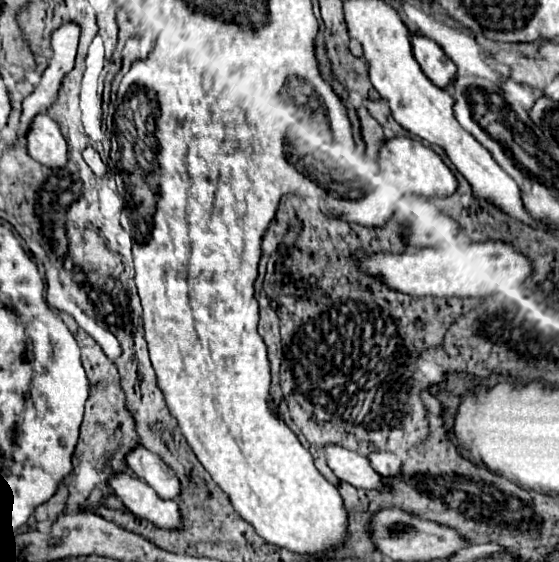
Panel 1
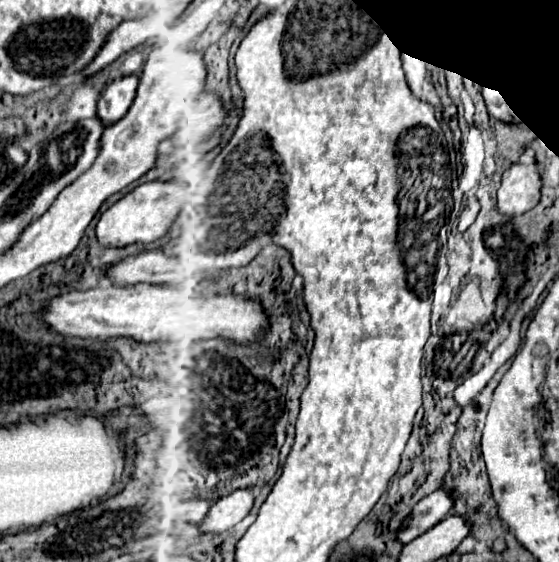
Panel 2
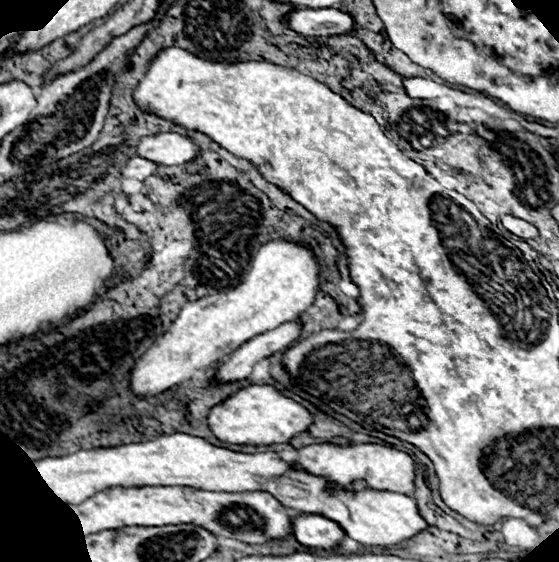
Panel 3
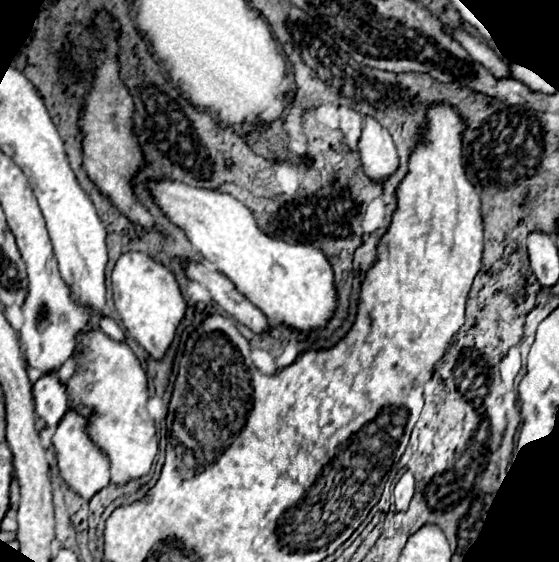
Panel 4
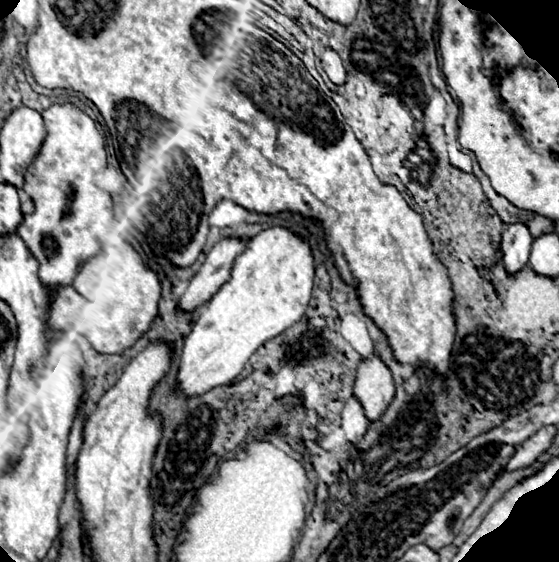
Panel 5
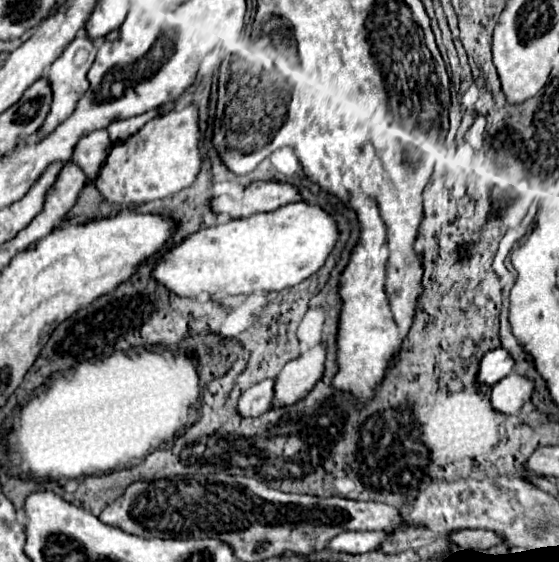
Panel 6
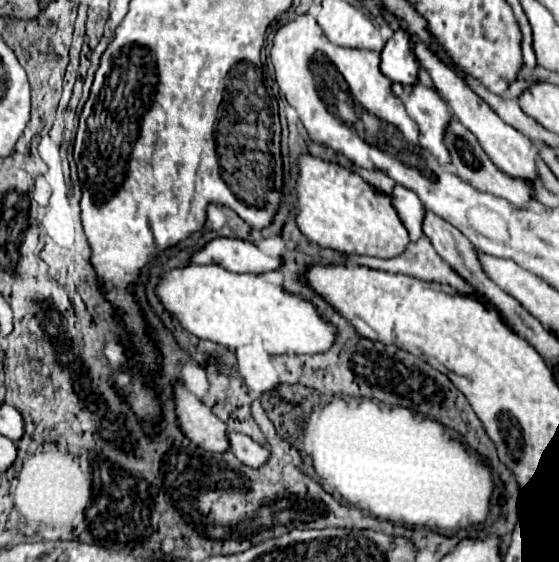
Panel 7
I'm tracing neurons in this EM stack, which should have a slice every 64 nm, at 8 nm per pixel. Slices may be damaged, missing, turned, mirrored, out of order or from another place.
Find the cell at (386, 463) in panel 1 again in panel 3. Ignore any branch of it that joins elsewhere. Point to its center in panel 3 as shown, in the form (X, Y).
(137, 167)

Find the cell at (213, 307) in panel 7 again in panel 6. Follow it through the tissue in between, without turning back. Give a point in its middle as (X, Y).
(274, 251)

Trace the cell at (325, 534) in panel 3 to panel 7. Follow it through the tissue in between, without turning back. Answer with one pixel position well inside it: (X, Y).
(399, 64)

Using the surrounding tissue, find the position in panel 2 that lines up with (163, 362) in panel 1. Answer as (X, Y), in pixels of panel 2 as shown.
(403, 412)

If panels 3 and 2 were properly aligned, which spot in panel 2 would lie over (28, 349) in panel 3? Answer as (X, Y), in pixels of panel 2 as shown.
(7, 413)

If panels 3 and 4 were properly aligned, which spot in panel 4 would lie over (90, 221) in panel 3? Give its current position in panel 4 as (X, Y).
(282, 82)

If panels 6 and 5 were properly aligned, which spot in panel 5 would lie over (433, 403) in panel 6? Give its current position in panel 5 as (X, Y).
(494, 303)

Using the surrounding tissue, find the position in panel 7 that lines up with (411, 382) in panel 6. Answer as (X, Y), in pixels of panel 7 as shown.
(101, 443)

